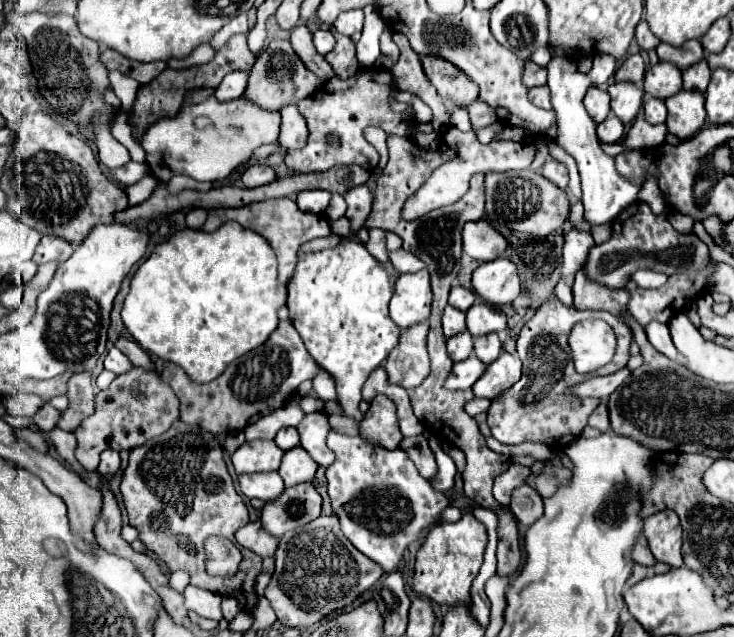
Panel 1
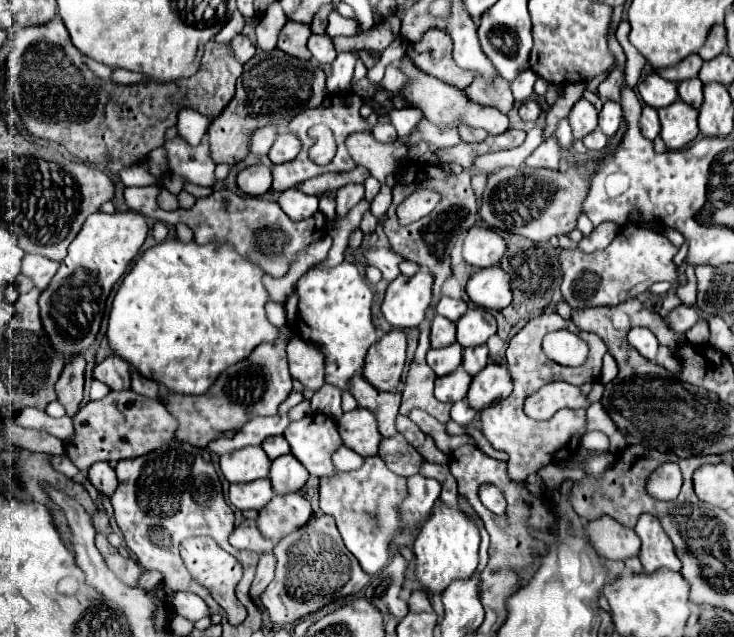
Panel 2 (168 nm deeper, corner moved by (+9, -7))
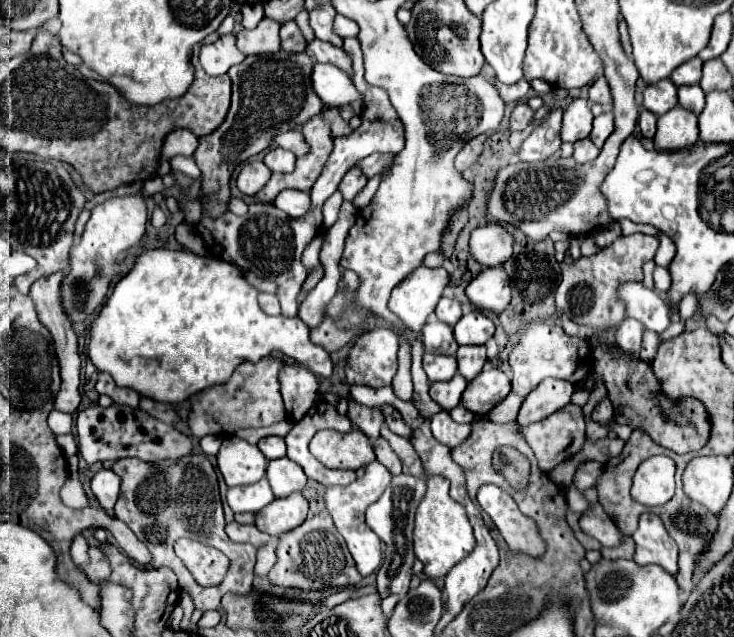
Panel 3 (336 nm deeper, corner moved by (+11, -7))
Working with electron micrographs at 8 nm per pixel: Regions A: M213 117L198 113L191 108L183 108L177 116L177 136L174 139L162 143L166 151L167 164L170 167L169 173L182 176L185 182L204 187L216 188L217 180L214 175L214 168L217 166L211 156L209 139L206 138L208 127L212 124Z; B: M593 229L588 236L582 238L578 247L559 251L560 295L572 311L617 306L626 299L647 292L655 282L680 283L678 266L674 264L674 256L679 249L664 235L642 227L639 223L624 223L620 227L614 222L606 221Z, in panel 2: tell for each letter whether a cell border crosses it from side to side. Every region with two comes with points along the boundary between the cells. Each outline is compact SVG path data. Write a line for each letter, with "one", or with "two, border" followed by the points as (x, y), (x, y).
A: two, border (178, 135), (193, 145), (196, 145), (205, 138)
B: two, border (621, 227), (611, 242), (602, 249), (586, 252), (576, 247)

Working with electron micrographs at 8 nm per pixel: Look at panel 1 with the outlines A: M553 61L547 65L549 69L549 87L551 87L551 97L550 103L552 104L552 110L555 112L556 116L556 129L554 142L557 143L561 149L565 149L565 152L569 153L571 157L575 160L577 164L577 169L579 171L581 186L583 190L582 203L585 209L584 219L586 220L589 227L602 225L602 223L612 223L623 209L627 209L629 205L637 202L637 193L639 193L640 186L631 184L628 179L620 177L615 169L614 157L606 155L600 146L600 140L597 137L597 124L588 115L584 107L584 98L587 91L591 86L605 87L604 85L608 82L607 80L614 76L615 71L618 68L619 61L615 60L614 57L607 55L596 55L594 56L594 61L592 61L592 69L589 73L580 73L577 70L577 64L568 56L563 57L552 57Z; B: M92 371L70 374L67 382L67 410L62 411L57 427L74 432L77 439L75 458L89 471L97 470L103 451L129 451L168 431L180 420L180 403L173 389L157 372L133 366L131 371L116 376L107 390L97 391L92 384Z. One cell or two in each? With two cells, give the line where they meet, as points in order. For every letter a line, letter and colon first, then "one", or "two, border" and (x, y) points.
A: one
B: two, border (97, 391), (93, 400), (94, 410), (74, 431)

